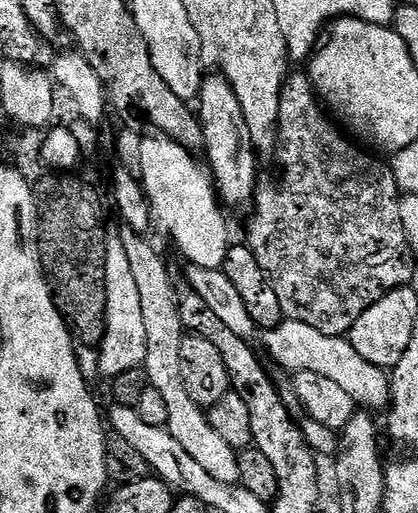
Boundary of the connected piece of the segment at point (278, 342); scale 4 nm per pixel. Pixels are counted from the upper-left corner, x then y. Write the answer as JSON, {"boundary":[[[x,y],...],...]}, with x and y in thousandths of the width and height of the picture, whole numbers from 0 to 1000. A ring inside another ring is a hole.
{"boundary":[[[687,622],[670,628],[665,637],[629,643],[629,686],[653,696],[679,719],[691,719],[699,731],[751,723],[751,731],[773,731],[789,739],[837,770],[854,791],[880,801],[900,797],[926,799],[938,780],[938,737],[921,721],[907,719],[895,708],[876,708],[856,684],[833,667],[830,655],[801,657],[770,653],[734,630],[713,630]]]}

